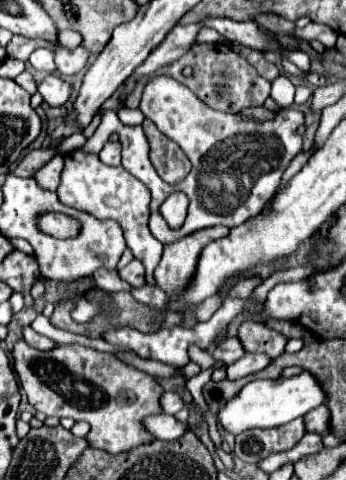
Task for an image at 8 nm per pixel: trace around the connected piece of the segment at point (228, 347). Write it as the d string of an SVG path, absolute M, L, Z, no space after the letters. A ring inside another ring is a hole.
M228 337L228 339L224 339L224 341L222 341L214 351L212 351L214 359L222 361L224 365L230 365L232 361L240 359L244 353L246 353L246 351L242 349L238 337Z

